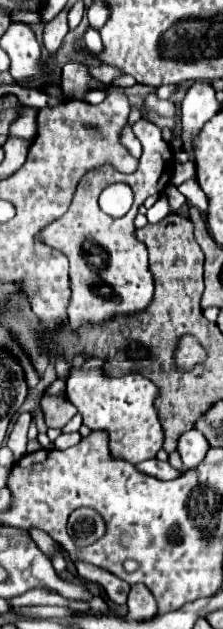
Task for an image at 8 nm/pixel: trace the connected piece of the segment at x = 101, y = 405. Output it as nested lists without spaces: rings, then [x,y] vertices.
[[[76,369],[66,381],[65,393],[82,413],[84,425],[88,425],[92,431],[108,431],[112,455],[136,465],[156,457],[156,453],[162,449],[164,433],[154,409],[158,389],[144,375],[129,373],[124,377],[108,379],[102,375],[102,369]]]

